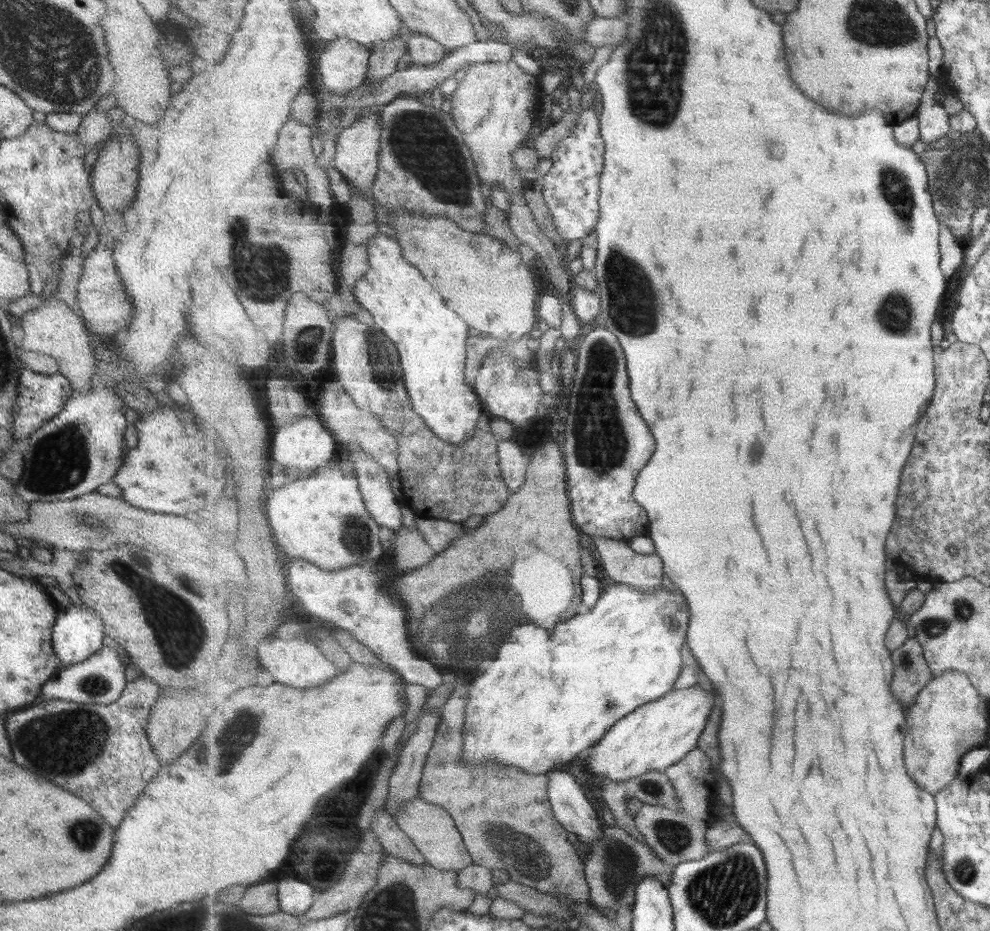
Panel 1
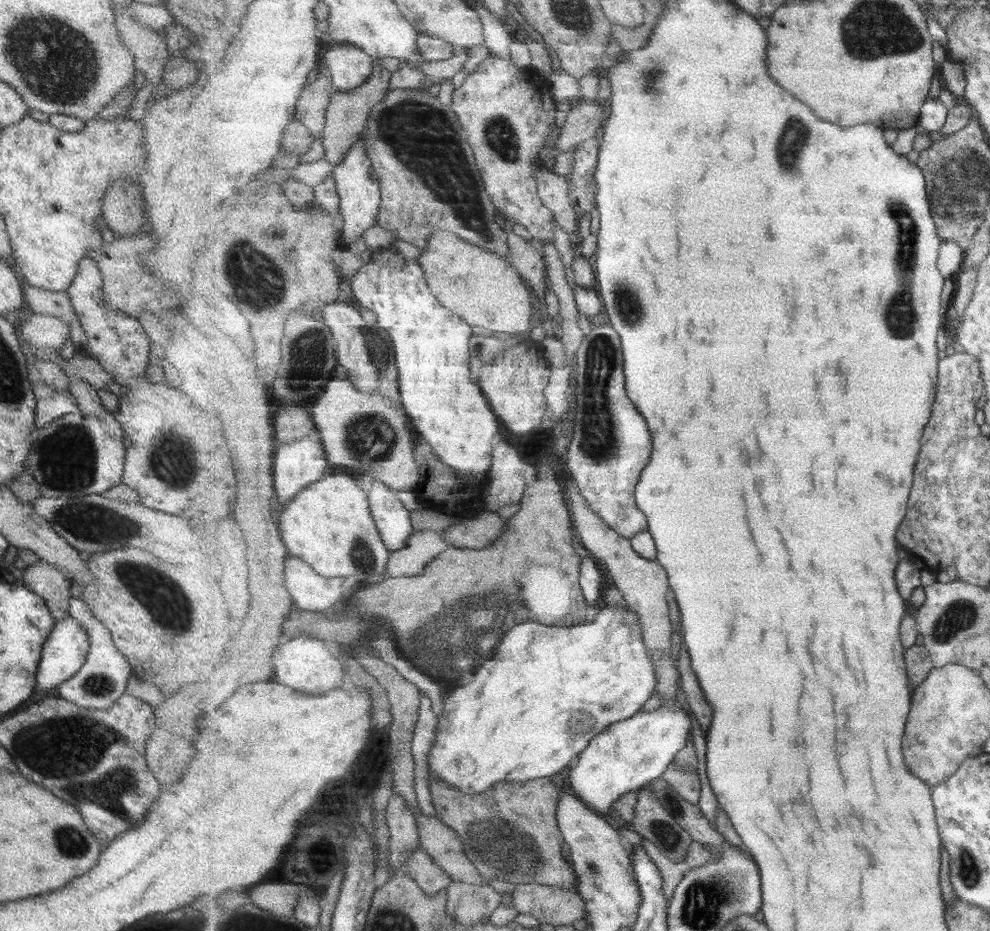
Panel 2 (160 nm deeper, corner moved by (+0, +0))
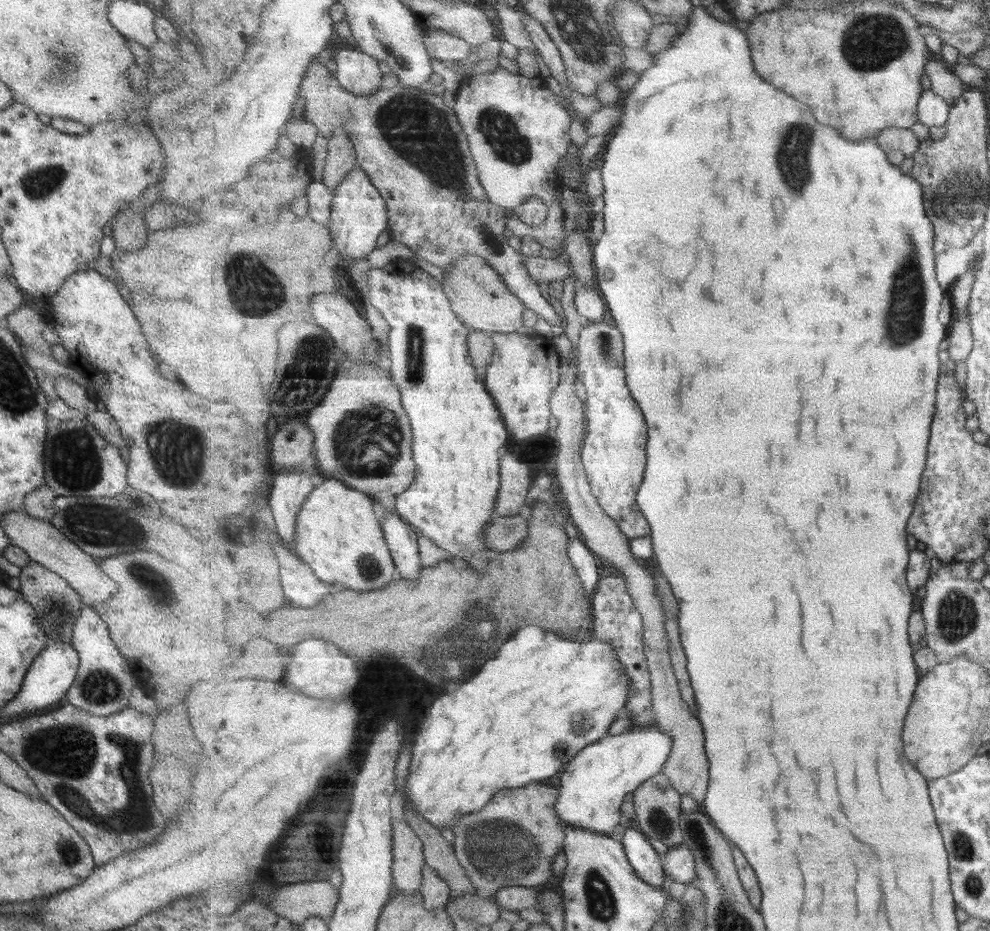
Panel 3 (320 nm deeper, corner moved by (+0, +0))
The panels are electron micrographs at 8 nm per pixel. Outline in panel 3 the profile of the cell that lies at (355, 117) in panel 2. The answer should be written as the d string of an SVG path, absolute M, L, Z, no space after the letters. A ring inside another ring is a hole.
M338 128L329 140L323 181L334 192L352 169L357 167L357 155L354 142L344 128Z

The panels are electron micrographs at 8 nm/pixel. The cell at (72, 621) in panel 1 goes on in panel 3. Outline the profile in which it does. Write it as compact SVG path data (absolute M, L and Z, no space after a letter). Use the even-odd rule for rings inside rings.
M70 642L47 643L45 648L37 654L37 658L39 660L31 662L15 698L3 706L2 709L7 716L11 715L13 717L15 714L43 712L48 706L58 704L59 700L63 698L63 694L66 694L71 687L78 667L78 656Z

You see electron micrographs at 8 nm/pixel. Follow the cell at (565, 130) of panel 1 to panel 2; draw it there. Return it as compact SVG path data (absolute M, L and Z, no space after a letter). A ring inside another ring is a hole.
M582 98L582 101L571 106L567 113L567 119L555 139L559 152L573 152L579 144L595 138L603 129L601 103Z

